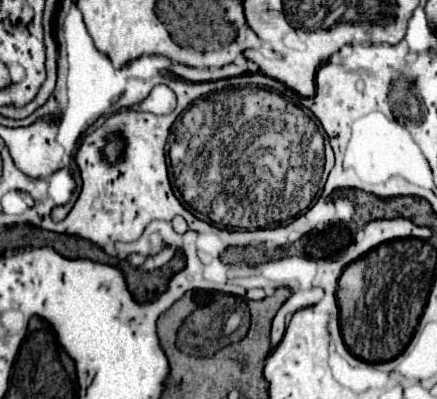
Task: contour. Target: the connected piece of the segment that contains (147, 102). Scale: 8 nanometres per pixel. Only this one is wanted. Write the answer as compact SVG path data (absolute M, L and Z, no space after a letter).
M159 84L151 90L151 94L137 106L133 106L131 110L135 112L151 112L151 114L169 114L177 104L177 98L175 98L175 92L165 86L165 84Z

